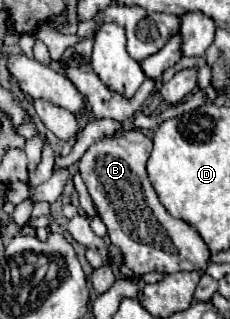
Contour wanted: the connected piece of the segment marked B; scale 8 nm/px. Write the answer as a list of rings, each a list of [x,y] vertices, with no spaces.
[[[138,128],[102,136],[80,158],[80,174],[108,228],[110,242],[124,254],[124,262],[136,274],[146,272],[204,272],[210,266],[210,250],[200,234],[166,212],[146,174],[152,140]]]

